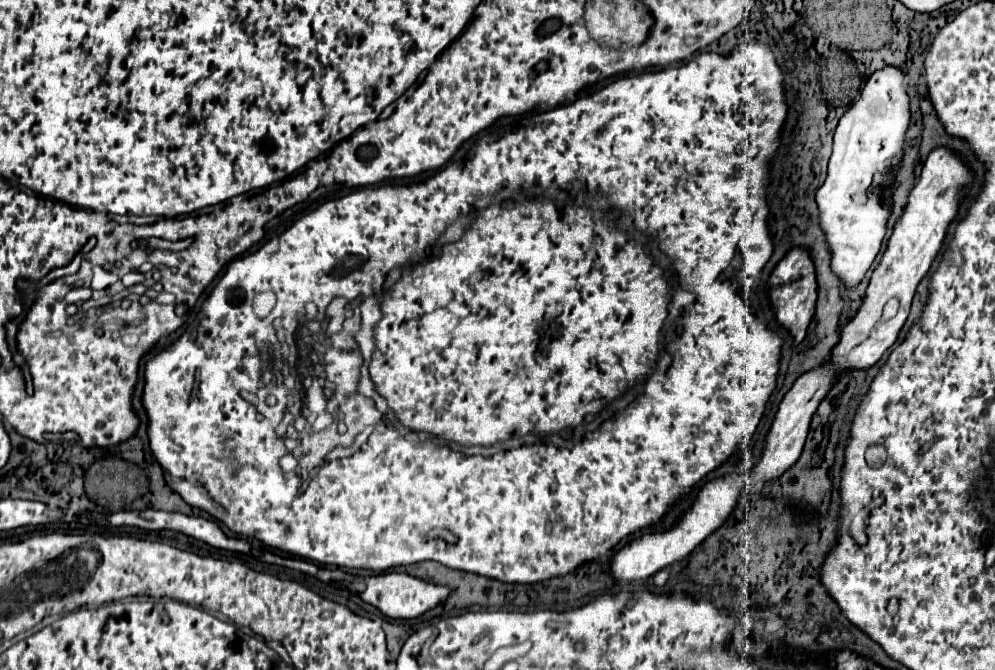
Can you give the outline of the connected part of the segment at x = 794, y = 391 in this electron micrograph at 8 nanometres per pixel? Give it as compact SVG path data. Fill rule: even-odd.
M938 147L928 155L928 159L924 161L924 167L922 167L920 181L910 191L908 203L906 203L898 223L894 225L890 239L888 239L888 247L886 247L880 263L876 265L874 273L870 277L864 299L862 299L856 315L852 317L852 321L842 327L840 341L834 345L830 359L826 363L822 363L820 367L810 369L804 375L800 375L796 379L796 383L792 385L792 389L782 399L780 409L776 413L776 419L772 423L772 429L766 437L764 453L752 469L752 475L750 475L752 489L758 489L764 483L774 481L776 477L780 477L786 469L790 469L798 461L802 447L804 447L804 441L806 441L806 435L808 435L810 419L816 413L822 399L832 389L832 385L846 373L872 367L882 357L882 353L896 343L898 333L908 317L914 291L916 291L918 283L922 281L922 277L928 273L934 257L938 255L938 251L944 243L946 229L948 229L950 221L958 215L960 195L966 191L966 185L970 181L972 181L972 173L962 163L962 159L956 153L952 153L950 149ZM894 297L900 301L900 309L892 319L882 321L882 309Z

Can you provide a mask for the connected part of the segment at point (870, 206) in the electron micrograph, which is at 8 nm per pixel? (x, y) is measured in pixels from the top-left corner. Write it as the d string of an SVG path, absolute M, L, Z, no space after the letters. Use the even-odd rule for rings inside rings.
M886 67L870 75L858 101L846 109L836 127L828 177L816 193L816 203L820 207L820 225L832 255L832 271L848 287L856 287L862 281L882 245L890 205L886 197L882 197L880 187L894 181L892 169L898 169L902 161L908 125L910 111L904 73L898 67Z

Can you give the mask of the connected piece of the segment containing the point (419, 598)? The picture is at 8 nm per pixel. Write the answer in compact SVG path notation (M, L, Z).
M392 571L392 573L368 577L368 601L366 603L374 605L382 615L390 619L416 619L428 609L434 609L436 605L444 603L446 599L448 599L448 587L426 583L406 573Z

